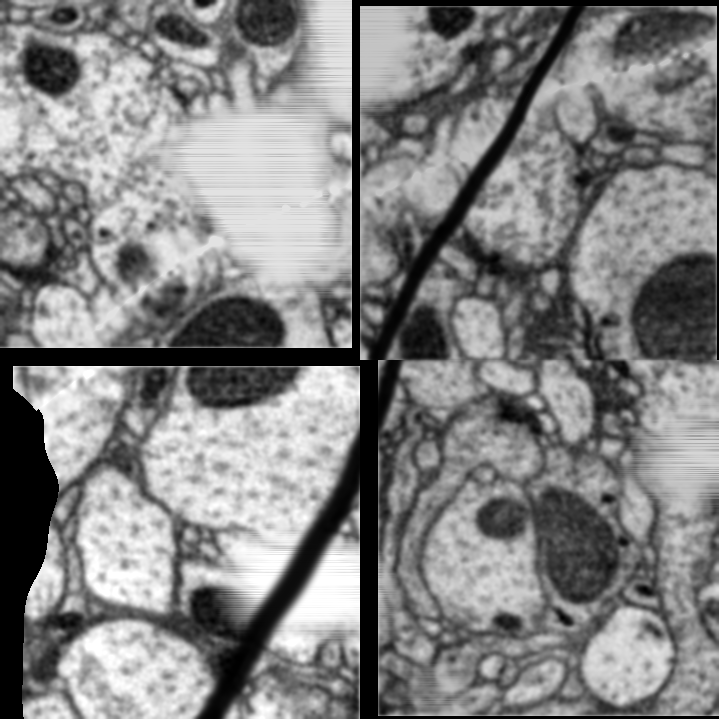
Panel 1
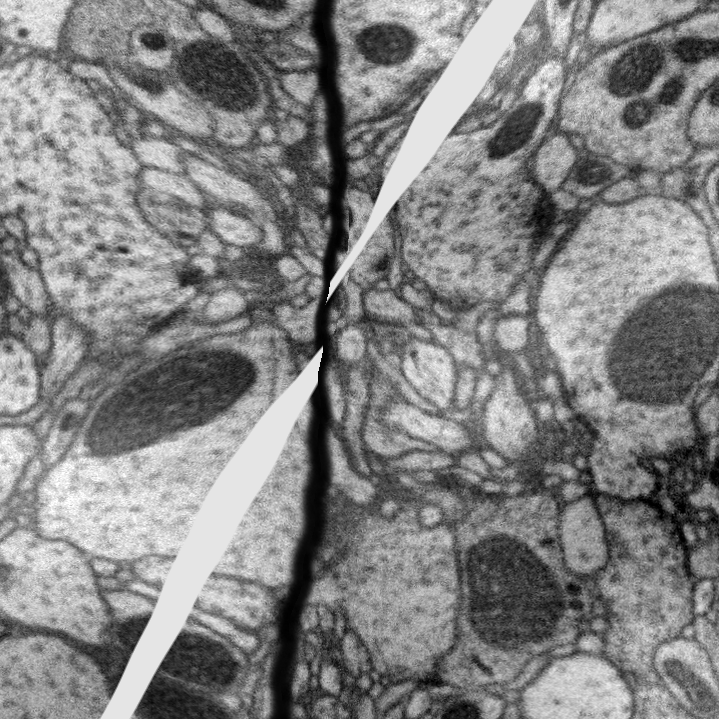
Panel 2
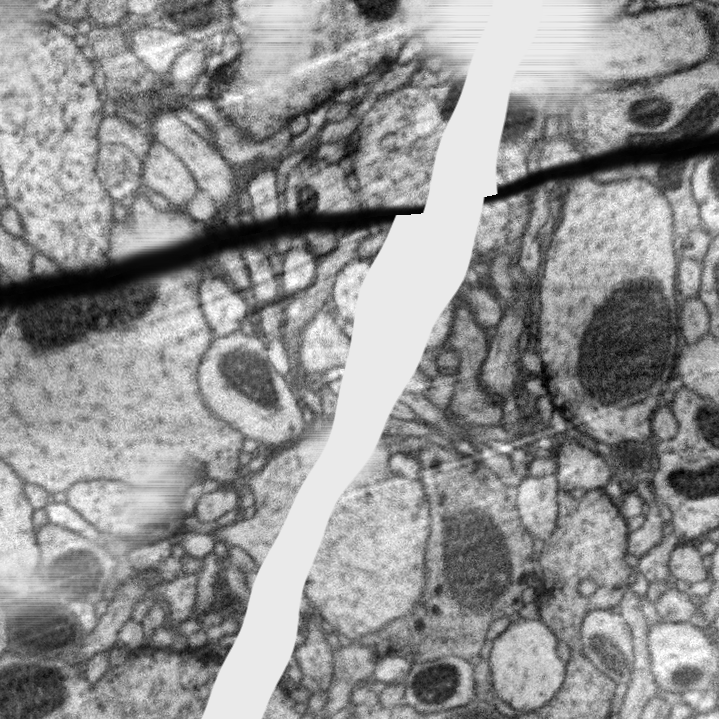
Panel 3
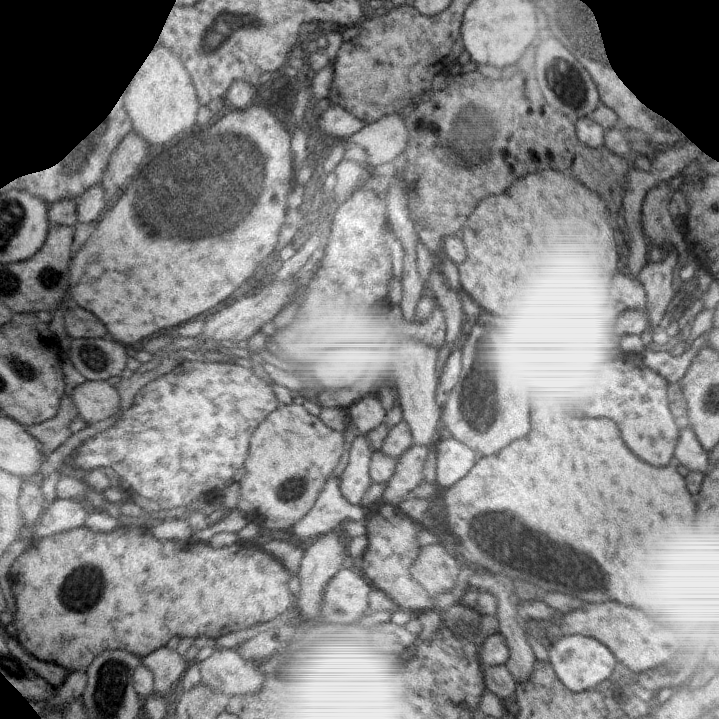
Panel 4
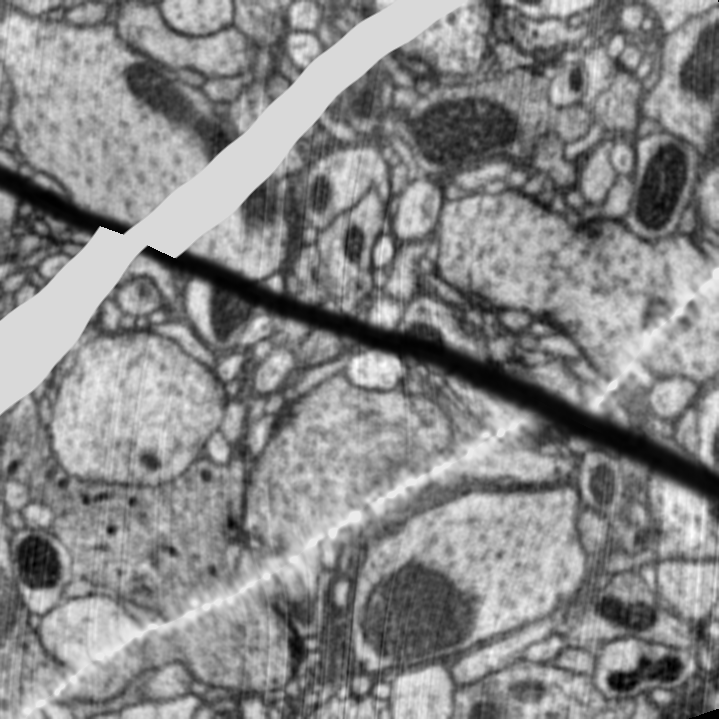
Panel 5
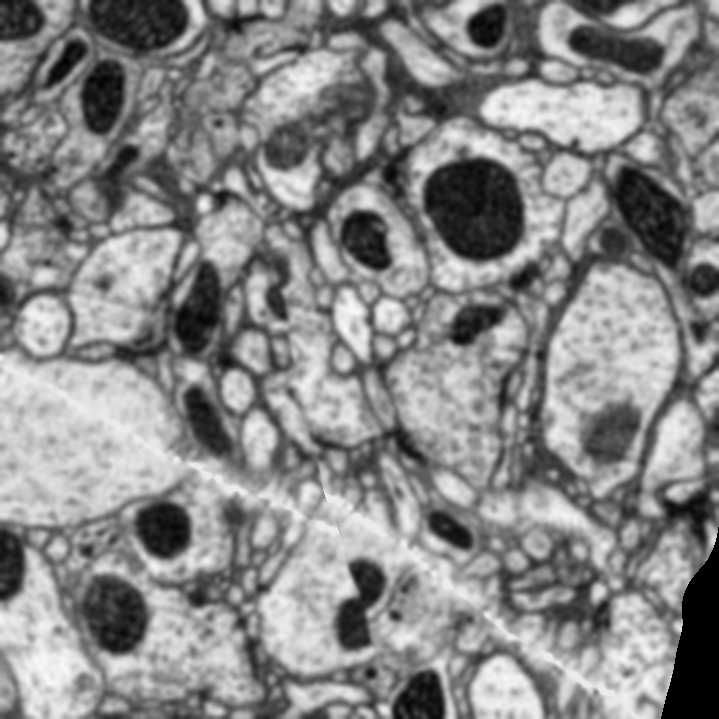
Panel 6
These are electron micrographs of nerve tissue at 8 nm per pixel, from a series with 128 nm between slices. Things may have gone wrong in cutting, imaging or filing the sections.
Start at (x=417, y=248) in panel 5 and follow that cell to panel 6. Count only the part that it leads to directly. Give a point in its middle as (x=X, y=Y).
(x=325, y=254)

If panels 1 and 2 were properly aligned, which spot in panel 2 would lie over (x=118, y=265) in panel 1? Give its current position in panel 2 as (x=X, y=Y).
(x=66, y=315)

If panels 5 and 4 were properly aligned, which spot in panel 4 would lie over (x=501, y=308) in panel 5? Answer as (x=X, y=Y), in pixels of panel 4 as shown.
(x=224, y=544)

